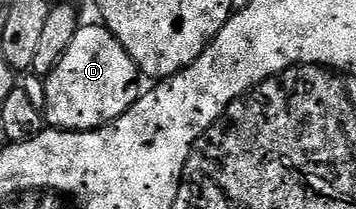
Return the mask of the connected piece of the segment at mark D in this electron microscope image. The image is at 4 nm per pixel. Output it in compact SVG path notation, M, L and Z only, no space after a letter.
M103 25L78 26L67 53L44 80L43 114L50 128L62 131L92 131L114 123L137 102L139 72L135 61Z

